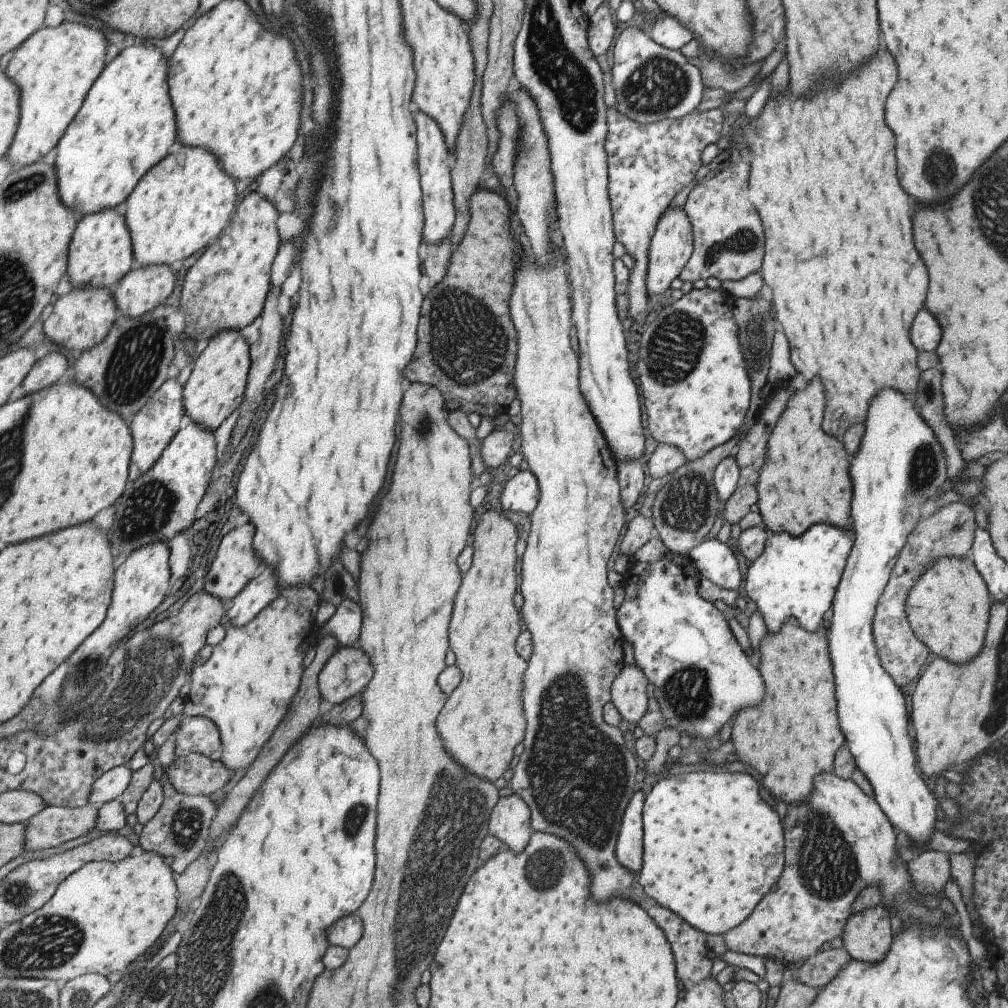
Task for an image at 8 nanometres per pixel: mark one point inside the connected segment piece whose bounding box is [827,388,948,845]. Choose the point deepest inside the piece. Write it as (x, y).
(897, 472)

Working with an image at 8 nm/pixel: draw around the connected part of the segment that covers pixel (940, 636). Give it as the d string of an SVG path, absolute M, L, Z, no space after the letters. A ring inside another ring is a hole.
M945 555L935 559L934 563L929 563L914 580L912 587L906 592L904 613L914 637L927 647L928 652L959 664L978 655L981 642L983 642L983 634L985 634L985 626L987 626L990 604L990 594L987 594L984 580L975 570L971 557Z

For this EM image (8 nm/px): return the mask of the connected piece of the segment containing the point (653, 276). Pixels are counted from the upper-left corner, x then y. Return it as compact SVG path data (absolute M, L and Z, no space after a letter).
M665 207L659 216L653 236L648 246L648 263L645 277L648 302L652 303L655 310L668 300L669 283L677 277L690 257L692 249L692 232L688 216L682 207Z

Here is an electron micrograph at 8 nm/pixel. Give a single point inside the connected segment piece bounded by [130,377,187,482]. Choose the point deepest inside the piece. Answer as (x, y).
(158, 423)

